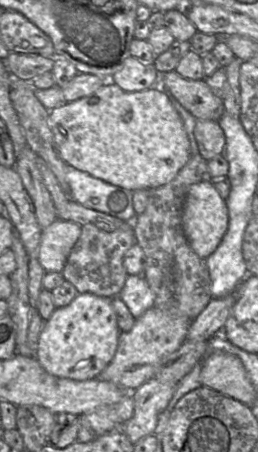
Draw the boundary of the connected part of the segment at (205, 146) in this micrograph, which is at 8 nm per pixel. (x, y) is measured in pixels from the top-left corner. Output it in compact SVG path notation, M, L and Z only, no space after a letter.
M197 119L194 127L194 137L199 154L206 161L224 155L226 139L218 121Z

